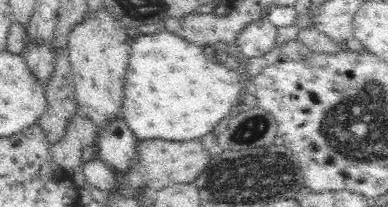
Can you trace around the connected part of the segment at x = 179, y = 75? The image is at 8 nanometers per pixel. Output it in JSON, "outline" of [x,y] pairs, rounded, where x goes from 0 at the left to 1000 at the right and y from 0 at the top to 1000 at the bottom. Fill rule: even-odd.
{"outline":[[[423,135],[389,174],[363,164],[345,179],[338,222],[304,560],[330,599],[351,671],[464,686],[526,662],[588,560],[611,498],[624,444],[613,406],[619,343],[577,324],[572,300],[515,246],[503,208],[490,208]]]}

